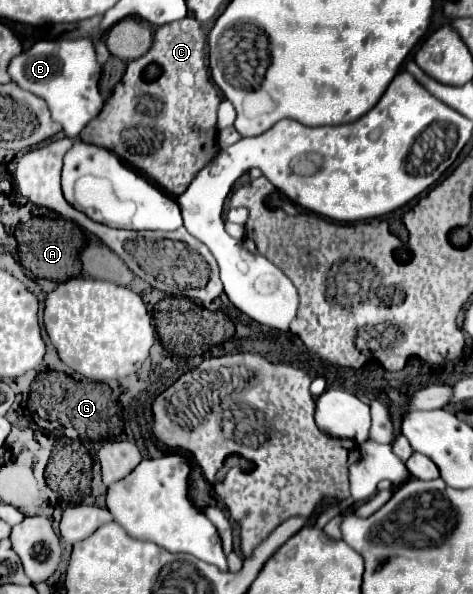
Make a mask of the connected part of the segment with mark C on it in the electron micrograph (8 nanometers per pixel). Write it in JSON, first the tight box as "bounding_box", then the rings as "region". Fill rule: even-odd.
{"bounding_box":[79,20,221,196],"region":[[[181,20],[167,26],[161,26],[153,36],[153,46],[147,54],[127,64],[127,72],[121,78],[121,82],[115,86],[113,96],[101,110],[101,114],[87,124],[87,128],[79,134],[79,138],[87,144],[103,146],[117,156],[121,156],[123,162],[133,166],[135,170],[141,170],[145,176],[149,176],[157,186],[161,186],[171,196],[181,196],[191,180],[213,160],[217,152],[217,106],[221,102],[221,96],[215,88],[215,84],[209,78],[207,66],[205,66],[205,36],[201,26],[193,20]],[[149,64],[155,64],[161,68],[161,74],[153,80],[145,74],[145,68]]]}

